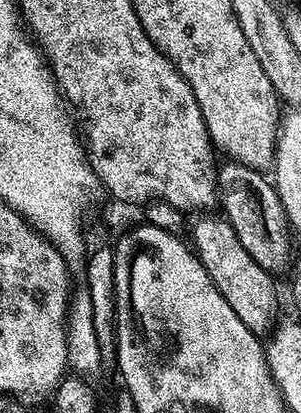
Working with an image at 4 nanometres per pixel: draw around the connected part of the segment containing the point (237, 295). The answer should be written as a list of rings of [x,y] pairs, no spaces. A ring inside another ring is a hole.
[[[206,215],[203,221],[193,222],[194,241],[192,248],[197,253],[204,271],[212,279],[216,291],[228,299],[228,307],[236,311],[236,316],[240,318],[240,323],[248,327],[248,331],[259,335],[269,334],[275,328],[274,320],[278,317],[278,297],[274,294],[275,278],[244,251],[244,246],[240,244],[240,239],[236,239],[236,231],[232,231],[230,222],[225,219],[214,219]]]

